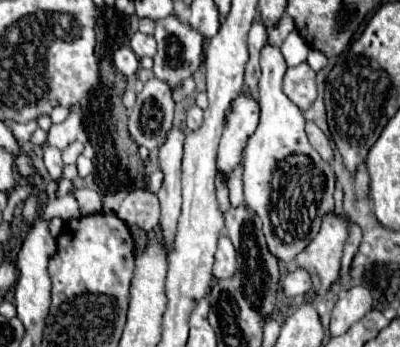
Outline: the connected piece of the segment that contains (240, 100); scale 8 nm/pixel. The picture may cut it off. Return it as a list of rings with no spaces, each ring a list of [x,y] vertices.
[[[241,93],[231,103],[231,111],[227,113],[227,123],[219,143],[217,167],[221,173],[229,173],[241,161],[245,141],[257,129],[257,121],[259,121],[257,99],[253,95]]]

